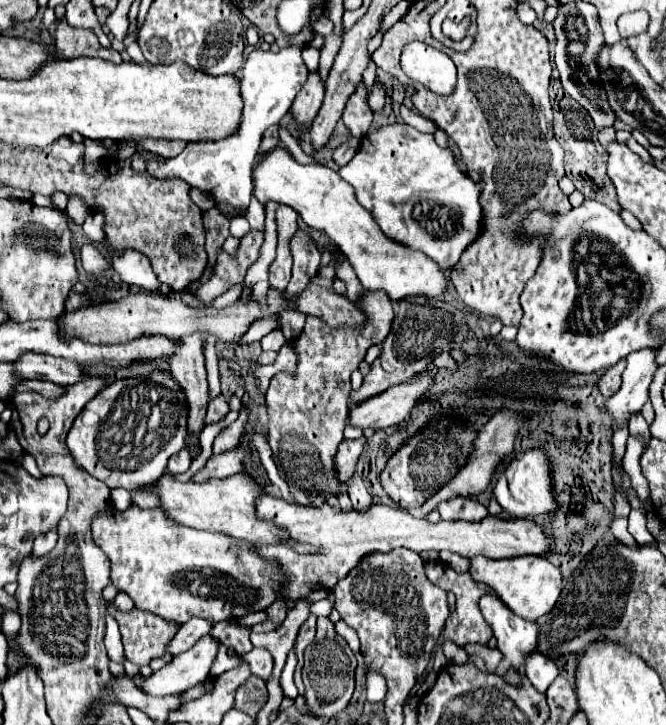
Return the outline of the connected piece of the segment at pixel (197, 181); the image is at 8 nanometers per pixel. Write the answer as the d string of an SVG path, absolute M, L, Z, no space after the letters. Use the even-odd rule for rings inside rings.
M287 47L279 53L263 53L251 51L245 59L245 65L239 73L241 97L243 97L243 111L241 111L241 125L239 129L225 139L219 141L189 141L187 147L173 159L147 159L135 151L131 157L131 167L137 173L147 173L149 177L173 179L179 177L187 181L191 187L211 195L221 209L223 215L235 217L235 213L223 205L229 203L231 207L247 207L251 193L253 193L253 177L251 169L255 163L255 155L261 143L265 129L273 123L279 123L283 115L289 111L291 101L295 99L297 91L307 81L307 67L302 58L302 50L298 47Z

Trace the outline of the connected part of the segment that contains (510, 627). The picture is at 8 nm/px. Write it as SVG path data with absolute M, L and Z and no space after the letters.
M489 589L489 593L485 593L479 601L481 613L485 617L485 621L491 625L493 635L497 637L497 647L503 653L503 661L497 667L497 675L501 675L503 679L511 681L511 683L519 683L519 677L525 675L523 669L523 657L525 653L535 651L535 641L537 641L537 623L533 621L525 621L521 617L517 617L511 609L507 609L507 605L501 601L501 597L495 593L495 589Z

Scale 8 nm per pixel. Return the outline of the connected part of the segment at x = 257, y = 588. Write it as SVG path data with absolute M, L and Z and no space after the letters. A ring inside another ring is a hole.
M107 503L107 507L105 507L103 511L95 513L95 517L93 517L93 529L91 529L91 531L93 531L93 541L95 541L95 545L99 545L99 547L105 551L105 555L111 559L111 581L113 581L113 585L115 585L117 589L125 591L125 593L133 599L135 607L145 609L145 611L151 611L151 613L155 613L155 615L159 615L159 617L163 617L163 619L171 619L171 621L185 623L185 621L189 621L191 617L207 617L207 619L211 619L211 621L217 623L217 621L223 621L223 619L235 619L235 617L245 615L245 613L251 613L251 611L263 611L263 609L267 609L267 607L275 601L275 591L279 589L279 585L281 585L281 581L283 581L283 575L281 575L279 567L265 563L265 561L257 555L257 551L255 551L253 545L247 545L245 541L243 541L243 545L241 545L241 541L227 539L227 537L223 537L223 535L219 535L219 533L199 531L199 529L191 529L191 527L179 525L179 523L171 521L161 509L141 509L141 507L137 507L137 505L133 503L133 505L127 507L125 511L119 511L119 509L113 507L111 503Z

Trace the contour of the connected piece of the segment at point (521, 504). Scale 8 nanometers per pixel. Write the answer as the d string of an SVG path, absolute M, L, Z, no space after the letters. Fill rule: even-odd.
M533 449L527 451L525 455L517 455L515 461L511 461L505 471L499 475L493 495L497 499L497 503L501 505L501 509L517 519L529 519L529 517L537 517L543 513L551 513L555 509L555 501L551 495L551 477L549 477L549 461L545 451L541 449Z

